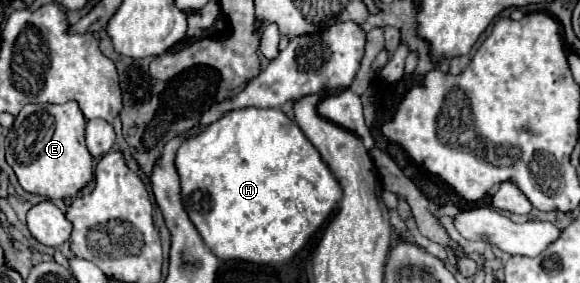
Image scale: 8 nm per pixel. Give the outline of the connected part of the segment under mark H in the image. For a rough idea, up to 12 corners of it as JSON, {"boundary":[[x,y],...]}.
{"boundary":[[281,109],[181,143],[181,197],[221,259],[285,263],[341,201]]}

